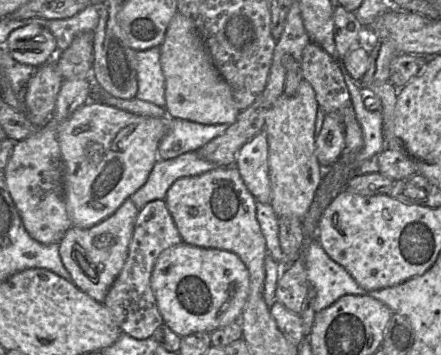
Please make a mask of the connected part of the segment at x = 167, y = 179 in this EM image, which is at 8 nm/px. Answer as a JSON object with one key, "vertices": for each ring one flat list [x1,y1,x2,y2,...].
{"vertices":[[196,151,172,159,157,160,146,182,130,199,141,210,154,200,164,200,168,189,178,179,197,176,215,168,218,166,201,158]]}

